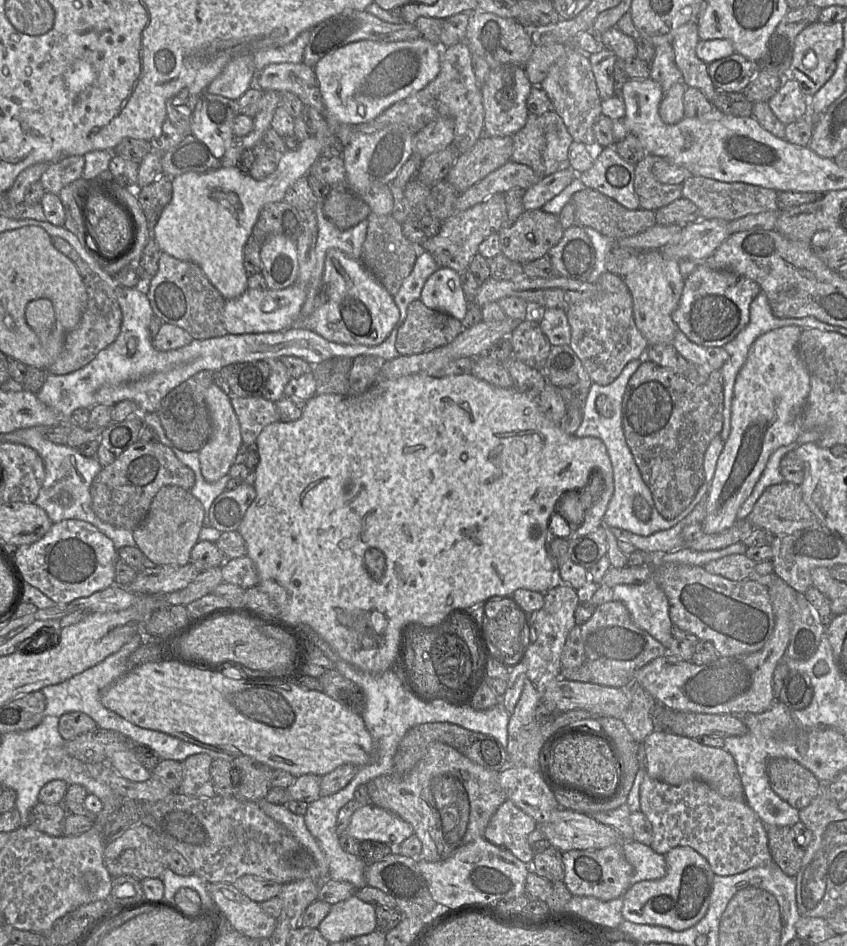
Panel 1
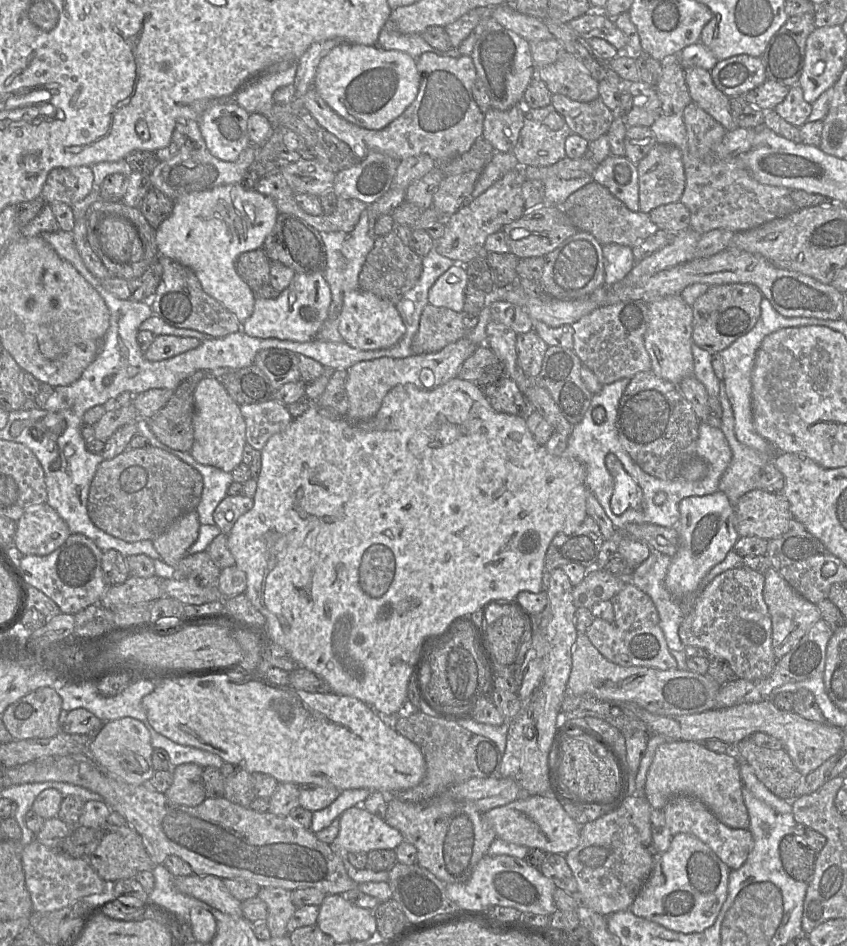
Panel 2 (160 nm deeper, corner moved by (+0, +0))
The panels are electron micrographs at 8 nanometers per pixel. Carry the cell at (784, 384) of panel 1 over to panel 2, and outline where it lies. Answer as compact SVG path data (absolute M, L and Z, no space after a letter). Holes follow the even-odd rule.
M716 491L702 497L691 496L682 499L679 503L679 513L680 519L676 525L678 531L677 551L672 556L664 580L668 591L678 600L690 594L696 594L696 597L700 594L698 589L703 578L715 565L724 560L739 538L734 528L734 508L722 491Z

